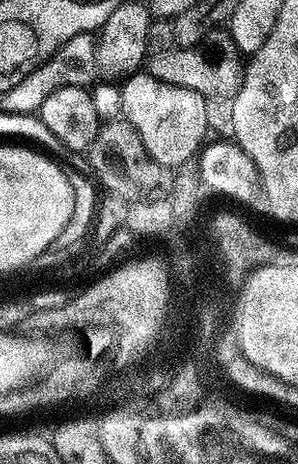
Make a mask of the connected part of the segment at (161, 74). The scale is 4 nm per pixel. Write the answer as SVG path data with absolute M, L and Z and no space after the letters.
M213 30L193 48L175 47L171 52L152 56L147 61L146 71L162 82L170 82L174 86L186 86L198 94L207 96L209 101L227 101L235 96L244 78L245 61L242 59L240 47L237 46L231 32Z

